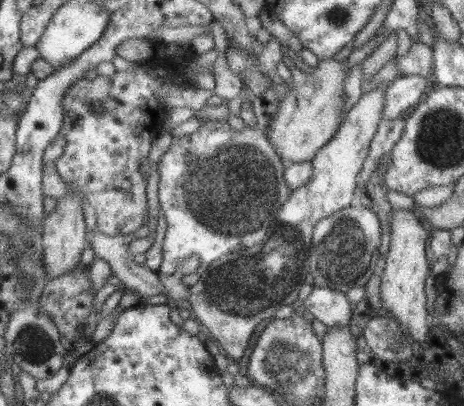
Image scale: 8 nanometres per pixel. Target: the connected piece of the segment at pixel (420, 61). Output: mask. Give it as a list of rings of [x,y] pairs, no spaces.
[[[415,40],[410,43],[409,50],[403,56],[396,56],[397,59],[397,71],[399,76],[416,75],[432,80],[432,49],[431,46],[427,46],[419,40]]]

